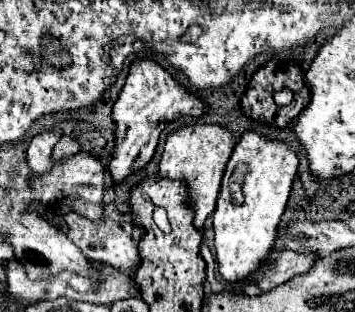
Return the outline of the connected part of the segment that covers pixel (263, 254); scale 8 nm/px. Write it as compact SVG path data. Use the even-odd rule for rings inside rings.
M245 132L237 144L231 160L227 162L221 194L217 198L217 208L213 212L215 230L215 258L217 270L227 282L241 282L255 274L273 252L277 240L277 226L287 206L289 190L297 174L299 158L291 146L277 140L267 140L255 132ZM239 164L245 164L241 194L243 202L231 200L231 176Z

